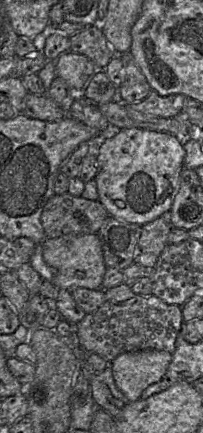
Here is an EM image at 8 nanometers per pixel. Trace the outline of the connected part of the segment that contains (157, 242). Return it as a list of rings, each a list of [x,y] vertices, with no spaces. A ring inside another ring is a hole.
[[[169,214],[142,225],[134,262],[146,268],[153,268],[160,254],[168,245],[168,236],[172,228]]]

